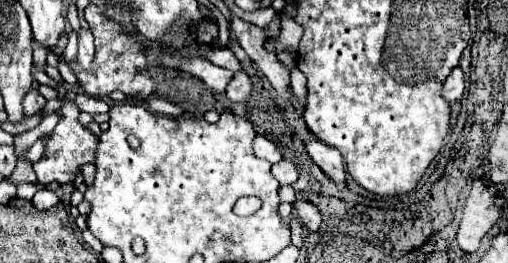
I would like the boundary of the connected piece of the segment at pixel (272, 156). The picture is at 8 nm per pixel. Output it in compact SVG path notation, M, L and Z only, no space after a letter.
M256 135L256 139L254 139L254 153L256 153L258 159L266 159L270 163L278 163L282 159L276 145L272 141L268 141L266 137L262 137L262 135Z

